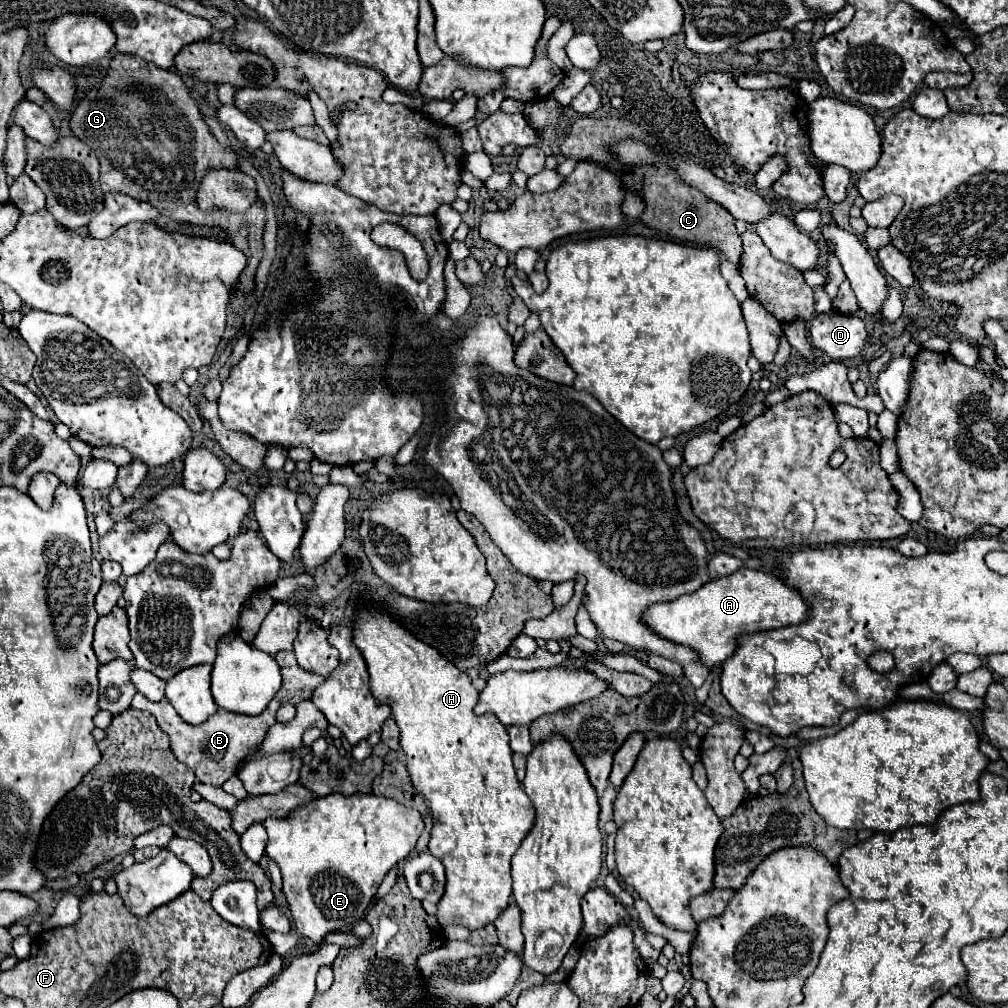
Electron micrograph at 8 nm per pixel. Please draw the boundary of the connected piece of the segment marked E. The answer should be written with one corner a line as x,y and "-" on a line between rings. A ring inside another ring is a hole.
331,793
329,797
317,797
293,809
283,819
269,817
263,825
269,833
265,849
267,857
273,859
281,869
283,893
291,907
291,915
295,919
295,929
288,934
270,931
266,933
273,951
280,955
285,955
288,949
298,944
299,937
307,937
311,941
323,941
327,933
349,931
353,923
361,921
367,909
371,907
377,887
387,875
387,871
411,855
423,831
423,819
419,811
405,807
393,799
377,795
361,795
361,793
349,797
341,793

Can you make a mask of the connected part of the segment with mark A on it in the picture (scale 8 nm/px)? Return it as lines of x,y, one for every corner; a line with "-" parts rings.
741,567
727,577
713,579
695,593
683,595
673,603
657,603
643,613
643,621
657,635
681,645
689,645
699,653
707,667
727,661
743,633
751,635
787,625
799,625
805,623
807,617
809,605
797,593
797,589
785,585
777,575
747,567

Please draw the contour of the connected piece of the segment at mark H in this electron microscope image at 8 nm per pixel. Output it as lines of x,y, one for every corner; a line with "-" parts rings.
359,611
353,625
353,643
367,661
373,695
383,703
389,697
393,719
401,727
401,747
407,753
411,781
433,811
429,853
439,857
447,869
447,885
439,901
437,921
441,927
463,925
467,929
481,929
493,923
509,905
511,857
535,823
533,803
525,795
511,763
513,753
509,749
507,729
493,713
481,717
473,713
479,693
467,673
459,671
451,661
445,661
437,649
423,645
423,641
415,639
385,613

